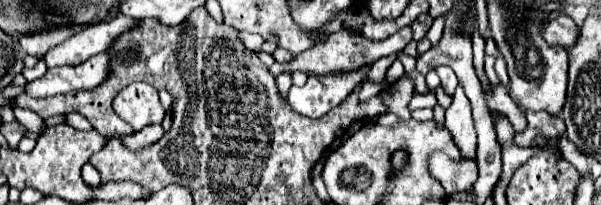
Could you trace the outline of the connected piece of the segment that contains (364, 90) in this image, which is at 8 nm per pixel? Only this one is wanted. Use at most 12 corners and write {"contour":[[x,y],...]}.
{"contour":[[363,81],[363,87],[359,91],[359,99],[367,101],[375,97],[383,87],[383,85],[375,85],[371,81]]}

